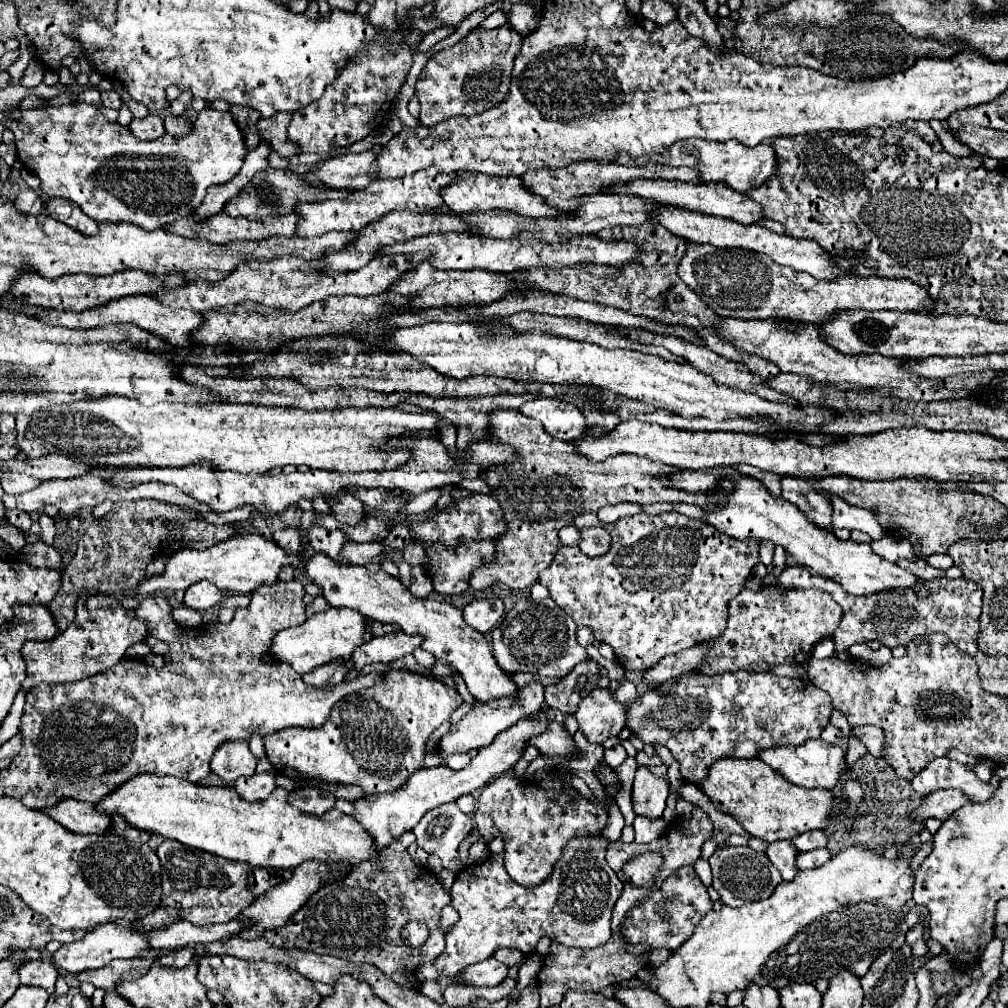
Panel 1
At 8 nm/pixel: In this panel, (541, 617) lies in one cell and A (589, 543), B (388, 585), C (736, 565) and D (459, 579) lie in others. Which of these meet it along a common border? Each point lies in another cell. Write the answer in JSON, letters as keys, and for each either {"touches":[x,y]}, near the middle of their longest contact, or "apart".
{"A":"apart","B":{"touches":[496,661]},"C":{"touches":[563,609]},"D":"apart"}

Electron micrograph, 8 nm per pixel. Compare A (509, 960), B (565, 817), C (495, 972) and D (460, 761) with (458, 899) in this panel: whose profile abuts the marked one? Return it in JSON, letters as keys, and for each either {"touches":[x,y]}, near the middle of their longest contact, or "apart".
{"A":{"touches":[509,947]},"B":{"touches":[552,866]},"C":{"touches":[473,963]},"D":"apart"}

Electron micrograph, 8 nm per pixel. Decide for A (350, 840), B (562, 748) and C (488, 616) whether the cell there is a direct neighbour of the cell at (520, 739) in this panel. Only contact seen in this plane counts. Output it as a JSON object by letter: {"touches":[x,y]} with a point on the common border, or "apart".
{"A":{"touches":[367,832]},"B":{"touches":[539,733]},"C":"apart"}

